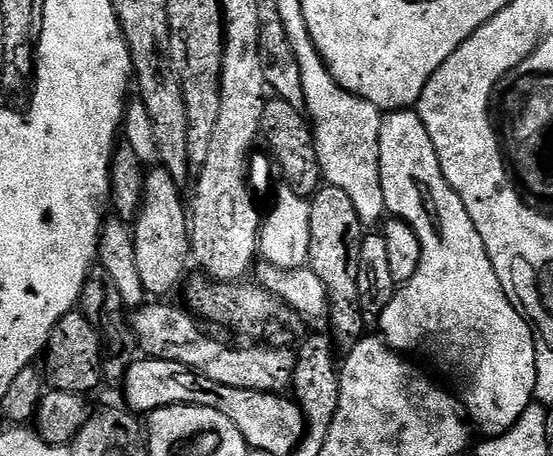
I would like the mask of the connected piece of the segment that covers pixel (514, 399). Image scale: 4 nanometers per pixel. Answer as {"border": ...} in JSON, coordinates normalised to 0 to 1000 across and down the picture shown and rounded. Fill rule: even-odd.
{"border":[[[725,241],[722,246],[700,248],[687,265],[687,292],[684,294],[684,338],[687,340],[687,388],[691,390],[691,425],[694,428],[694,454],[714,480],[731,482],[756,513],[756,531],[763,539],[763,566],[756,583],[756,601],[741,610],[718,629],[716,647],[691,680],[684,695],[687,721],[685,735],[702,761],[711,763],[725,776],[745,776],[738,772],[769,772],[774,781],[783,781],[788,789],[797,789],[803,798],[812,798],[821,814],[832,822],[832,833],[839,840],[839,877],[835,868],[835,895],[844,919],[855,932],[863,930],[870,939],[873,954],[882,961],[906,956],[913,945],[926,939],[937,925],[946,901],[960,890],[969,864],[969,730],[962,724],[962,713],[946,693],[940,678],[928,667],[926,656],[911,643],[908,618],[901,618],[901,601],[893,601],[893,583],[886,575],[886,557],[879,557],[879,539],[872,539],[872,513],[864,513],[857,485],[850,480],[850,469],[843,469],[843,452],[835,452],[835,434],[807,399],[799,382],[799,364],[792,355],[792,329],[785,329],[785,311],[778,311],[778,294],[770,294],[770,276],[763,268],[758,243]]]}

